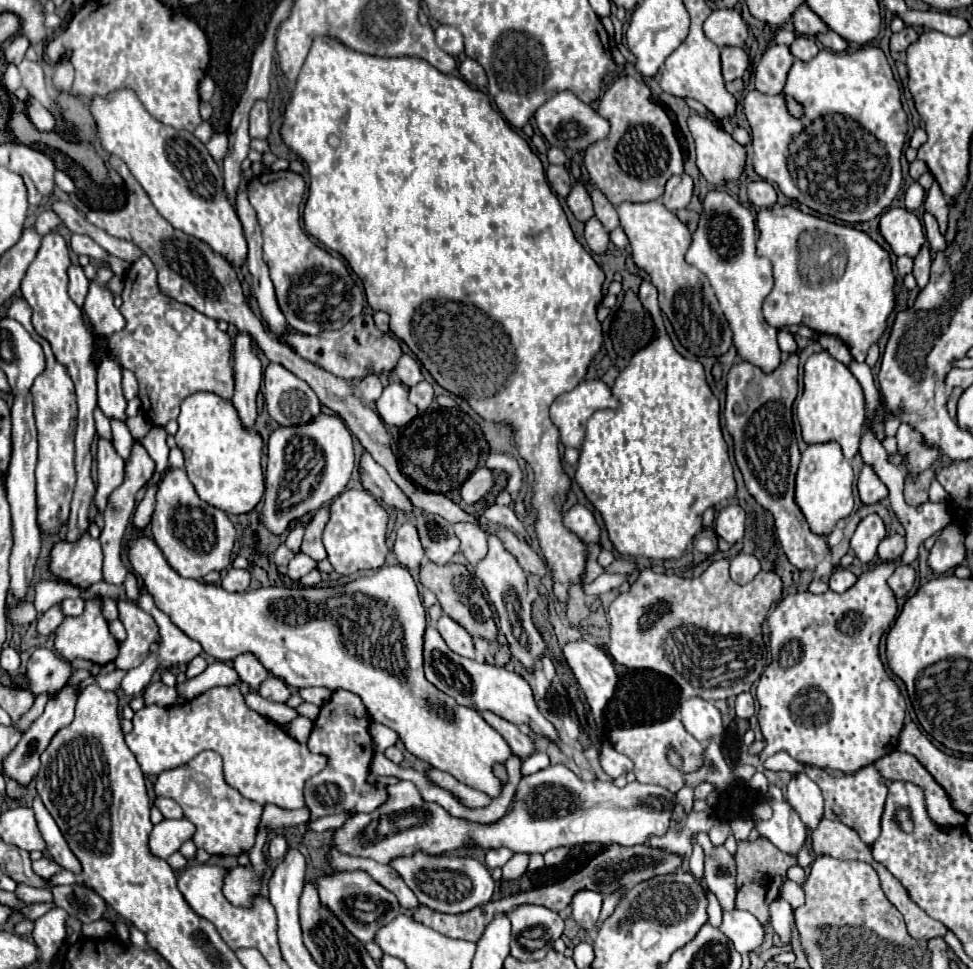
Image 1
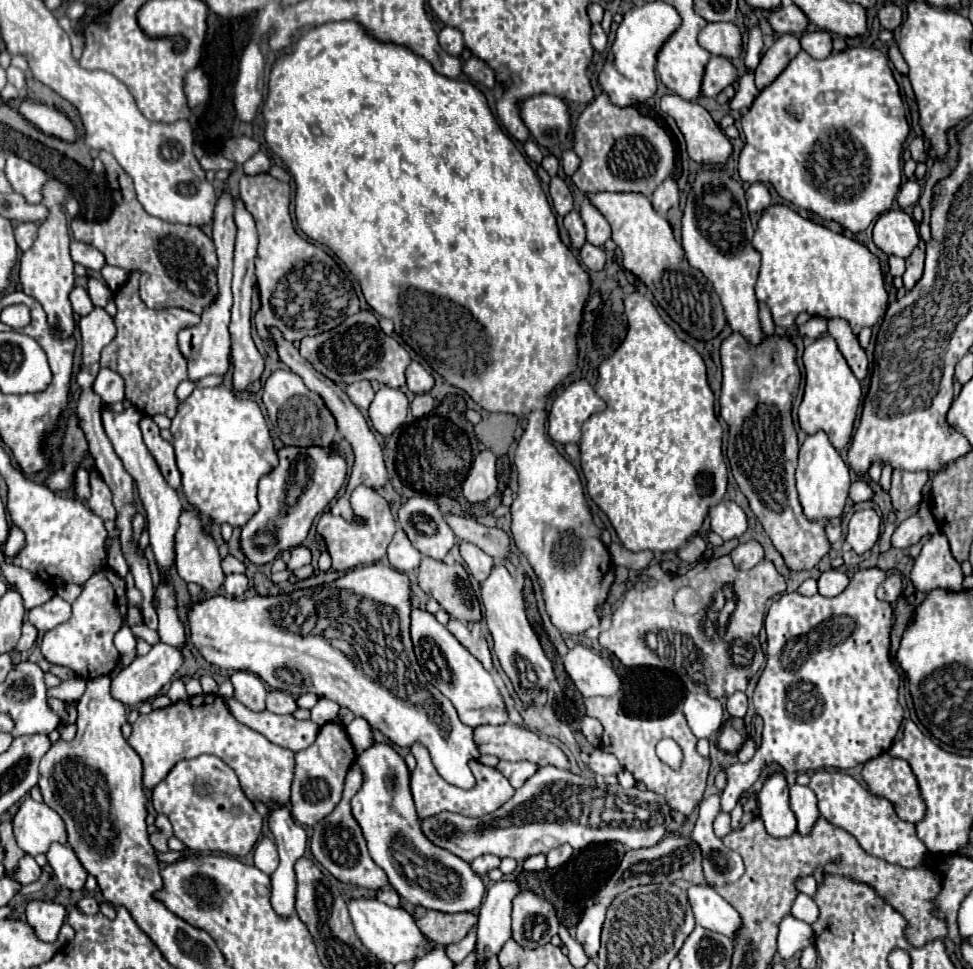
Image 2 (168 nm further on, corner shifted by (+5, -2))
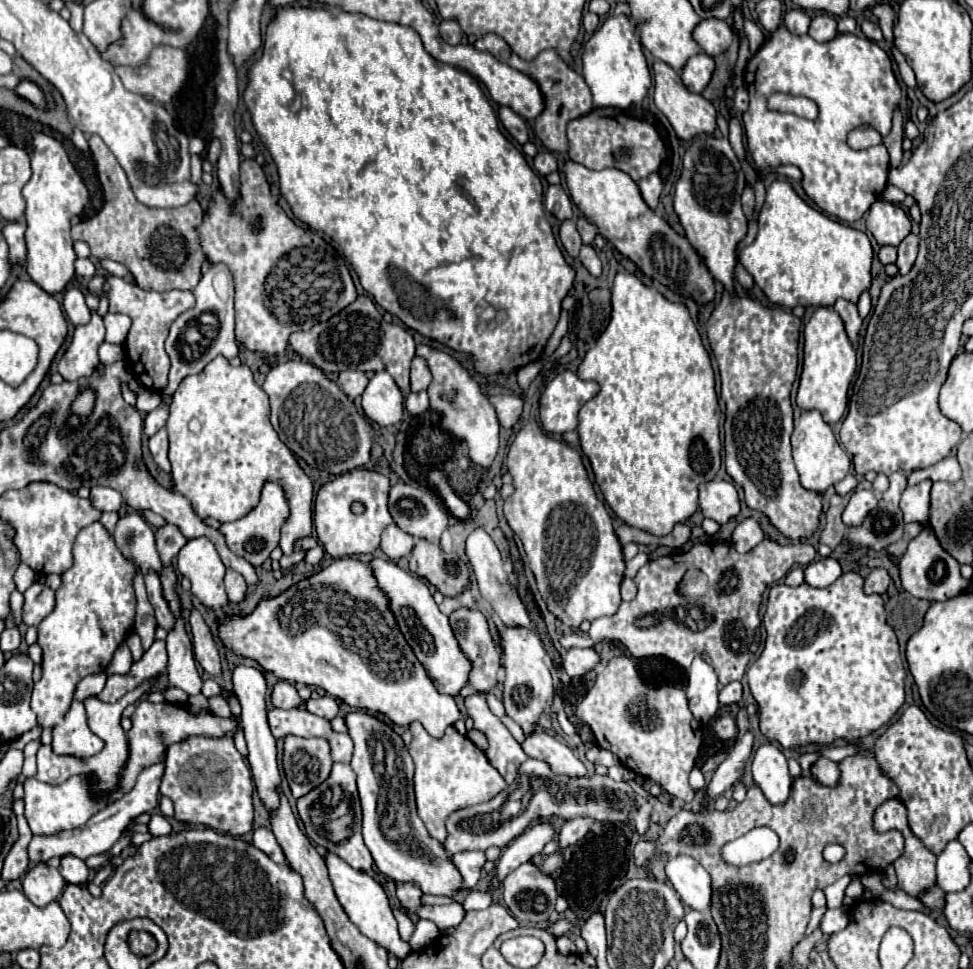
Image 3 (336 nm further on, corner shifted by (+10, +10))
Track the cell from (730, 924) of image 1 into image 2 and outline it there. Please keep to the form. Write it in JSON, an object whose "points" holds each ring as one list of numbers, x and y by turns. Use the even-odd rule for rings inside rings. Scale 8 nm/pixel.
{"points":[[690,886,688,898,696,916,696,924,712,932,720,932,728,938,738,934,742,928,742,918,738,912,710,886]]}

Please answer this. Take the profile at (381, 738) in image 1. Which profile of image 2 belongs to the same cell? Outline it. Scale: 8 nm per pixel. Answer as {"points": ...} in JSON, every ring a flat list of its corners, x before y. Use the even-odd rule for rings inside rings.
{"points":[[354,718,348,726,346,726,346,734,354,746,354,750,360,754,366,748,370,748,370,744,374,744,374,734,370,724,364,718]]}

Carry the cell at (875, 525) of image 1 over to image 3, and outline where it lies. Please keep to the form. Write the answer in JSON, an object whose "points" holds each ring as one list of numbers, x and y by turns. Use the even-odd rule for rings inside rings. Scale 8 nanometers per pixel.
{"points":[[855,490,845,512,843,512,843,522,847,526,859,526,865,516,869,514,871,508,877,506,878,500,873,494,873,490]]}

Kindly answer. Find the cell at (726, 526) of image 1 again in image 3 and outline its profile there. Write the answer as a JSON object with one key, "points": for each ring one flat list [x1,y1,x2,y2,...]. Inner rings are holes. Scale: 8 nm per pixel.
{"points":[[711,480,699,486,699,506,705,518,725,524,739,514,739,496,731,482]]}

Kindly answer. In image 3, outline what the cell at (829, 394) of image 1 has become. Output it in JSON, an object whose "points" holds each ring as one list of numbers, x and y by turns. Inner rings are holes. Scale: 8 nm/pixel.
{"points":[[829,306,817,308,803,330,805,356,797,392,797,406,803,410,819,410,827,424,835,424,847,410,847,392,855,374,855,348,845,332,841,316]]}

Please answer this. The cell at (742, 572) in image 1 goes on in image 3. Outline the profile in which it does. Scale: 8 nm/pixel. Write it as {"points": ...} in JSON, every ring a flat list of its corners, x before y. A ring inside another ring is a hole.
{"points":[[745,518,733,532,733,546,737,552,745,554,763,540,763,530,755,518]]}

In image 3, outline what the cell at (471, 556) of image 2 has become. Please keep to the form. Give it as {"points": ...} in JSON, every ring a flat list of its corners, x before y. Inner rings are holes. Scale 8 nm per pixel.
{"points":[[477,528,469,534,469,538,467,538,467,558,473,566,473,572,475,572,475,578,477,578,477,584,479,584,479,592,485,598,485,602,491,606,493,614,497,614,499,620,509,628,519,626,519,628,529,628,529,630,535,632,535,626,531,624,531,620,527,616,527,610,525,610,523,602,519,600,519,594,517,594,515,586,509,582,509,574,503,570,501,554,499,554,495,542,491,540,491,536,483,528]]}

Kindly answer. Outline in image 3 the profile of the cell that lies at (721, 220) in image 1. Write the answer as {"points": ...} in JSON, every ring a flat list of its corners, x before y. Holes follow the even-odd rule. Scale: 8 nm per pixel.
{"points":[[703,134,697,136,689,150,683,156,683,172,675,184,675,212,685,228,685,236,687,240,693,244,693,248,699,252,699,256,703,256,711,276,715,280,719,280,729,292,733,292,733,280,735,280,735,246,739,244,741,238,745,238,747,234,747,218,741,210,741,194,745,188,745,176,741,170,741,164,729,144,727,138,715,138,713,134]]}

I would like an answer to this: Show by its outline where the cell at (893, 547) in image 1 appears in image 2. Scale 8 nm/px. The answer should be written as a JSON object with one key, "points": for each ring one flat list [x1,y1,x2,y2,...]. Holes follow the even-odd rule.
{"points":[[922,502,920,510,914,516,910,516,908,520,904,520,892,534,892,548,906,550,912,544,916,544,924,534,932,534,934,530,936,530,936,522,930,514,930,506]]}

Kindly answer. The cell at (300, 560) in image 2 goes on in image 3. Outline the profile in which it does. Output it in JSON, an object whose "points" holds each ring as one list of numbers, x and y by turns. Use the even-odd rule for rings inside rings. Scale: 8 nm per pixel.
{"points":[[217,356,213,362,205,366,203,372,187,376,173,394,169,406,167,432,175,488,193,504,197,516,211,516,219,522,239,520,259,504,265,482,275,482,283,488,289,504,289,516,281,526,279,540,279,548,283,550,283,554,291,554,295,540,309,536,313,532,313,480,307,476,307,472,299,466,293,452,289,452,289,448,279,440,277,432,273,430,269,422,269,398,263,392,263,388,255,382,249,366,231,366,225,356]]}

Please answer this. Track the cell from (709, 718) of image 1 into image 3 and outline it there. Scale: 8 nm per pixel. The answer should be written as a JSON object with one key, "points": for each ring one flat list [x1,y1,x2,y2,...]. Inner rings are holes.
{"points":[[697,656,687,670,687,698,689,698,689,710,693,716,707,724,715,712,719,710,719,700,717,700,717,674,711,664,707,664,701,656]]}

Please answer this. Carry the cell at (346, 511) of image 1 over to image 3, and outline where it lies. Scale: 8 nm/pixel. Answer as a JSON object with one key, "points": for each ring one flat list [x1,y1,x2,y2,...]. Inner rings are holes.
{"points":[[365,468,351,470,323,484,315,498,313,522,325,552,329,552,333,558,343,558,353,554,371,554,375,548,379,548,381,532,393,522,387,510,387,492,389,492,387,476,379,472,375,474],[353,502,361,502,367,510,361,514,353,514,351,510]]}

